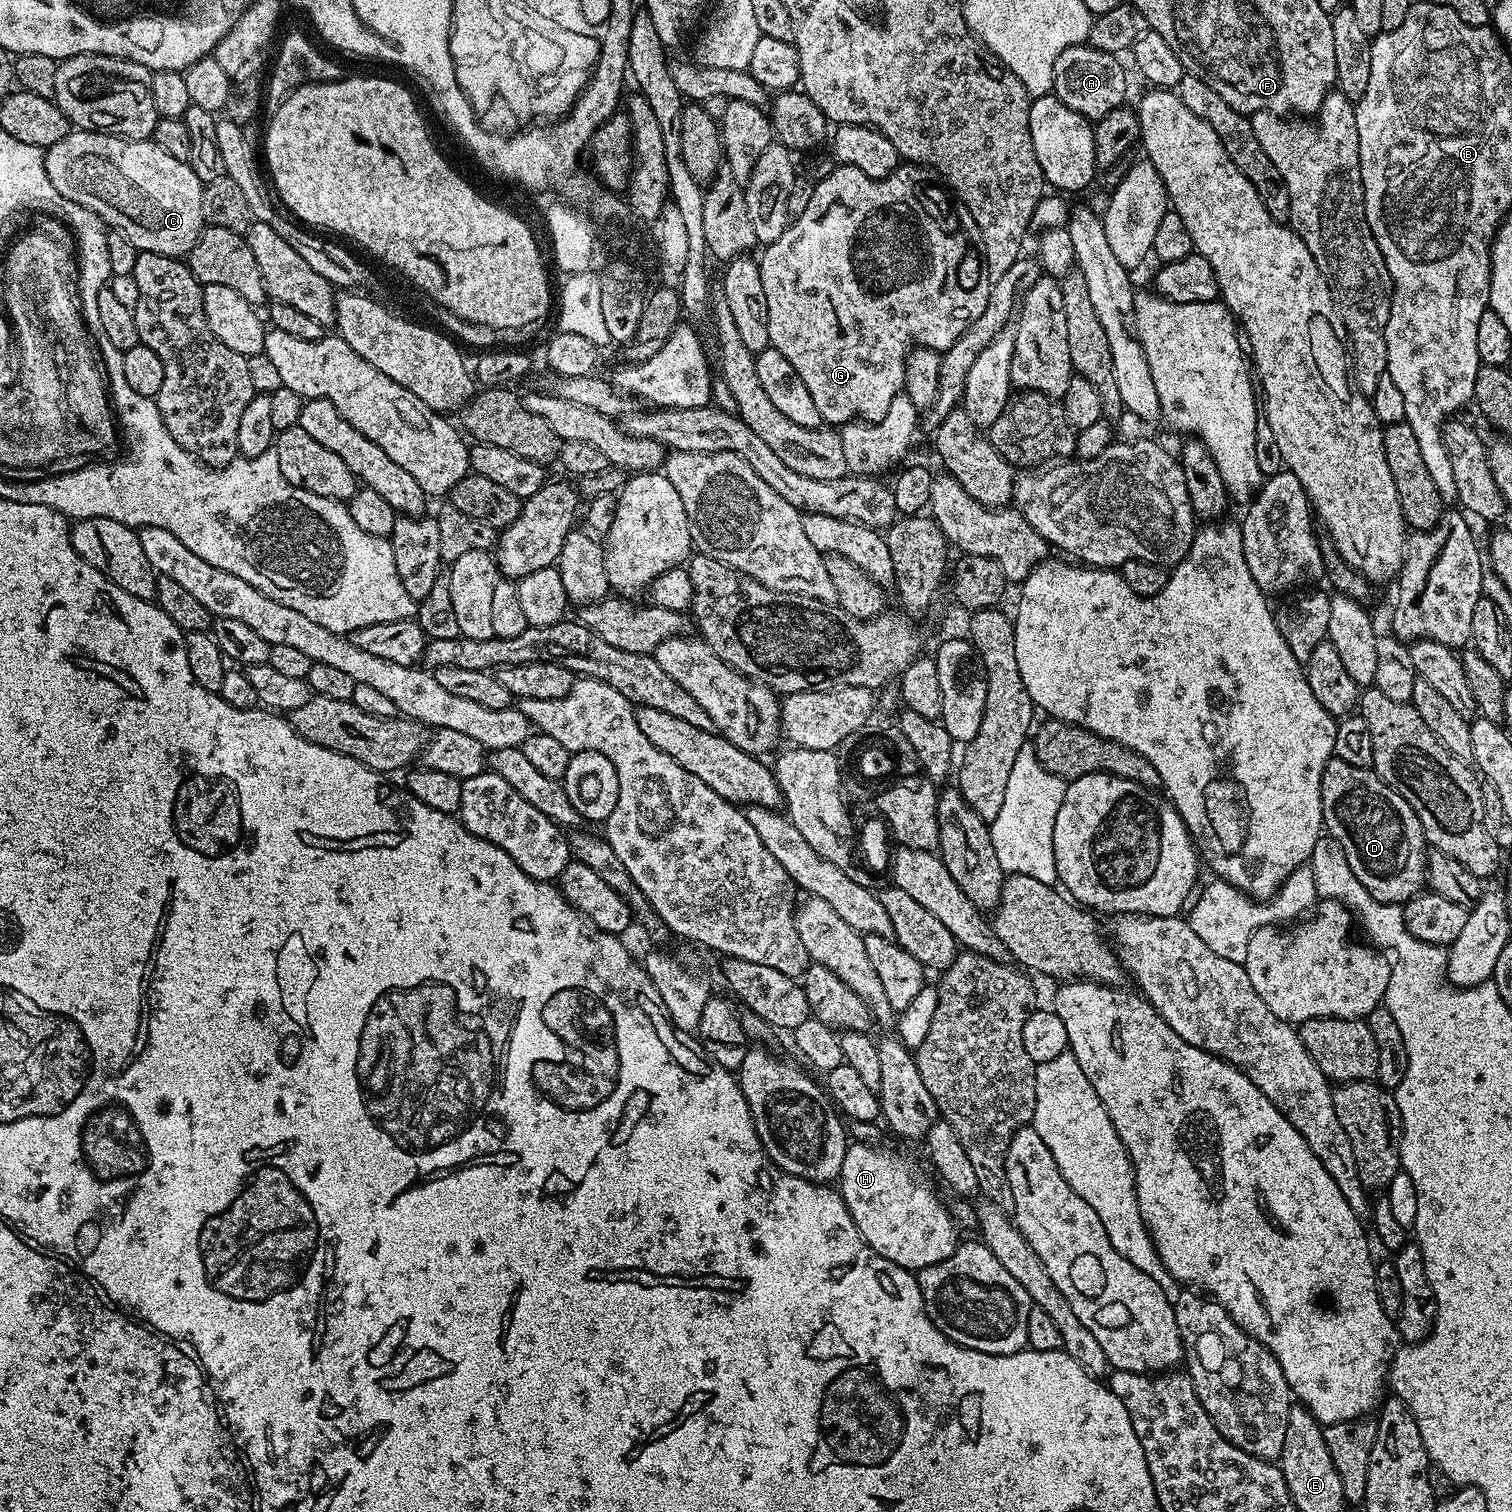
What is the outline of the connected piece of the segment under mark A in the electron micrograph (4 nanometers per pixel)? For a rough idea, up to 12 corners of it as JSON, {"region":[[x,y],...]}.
{"region":[[1086,42],[1054,62],[1052,92],[1093,122],[1128,92],[1113,53]]}

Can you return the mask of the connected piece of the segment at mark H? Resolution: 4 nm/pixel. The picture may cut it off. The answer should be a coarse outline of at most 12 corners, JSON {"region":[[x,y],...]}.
{"region":[[849,1143],[854,1226],[909,1270],[950,1258],[958,1225],[902,1157]]}

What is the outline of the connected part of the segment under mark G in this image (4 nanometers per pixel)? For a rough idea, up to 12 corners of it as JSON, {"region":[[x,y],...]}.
{"region":[[849,164],[758,256],[768,343],[825,425],[873,422],[913,345],[986,310],[942,288],[923,164]]}

